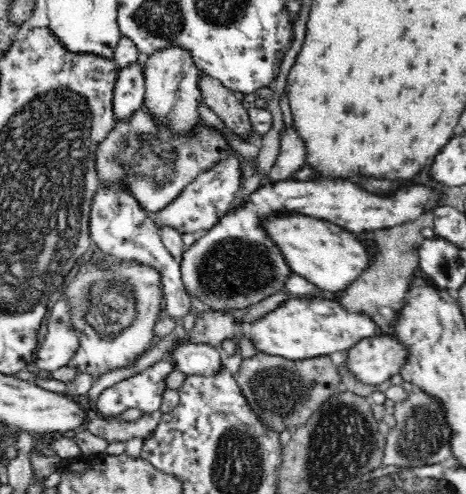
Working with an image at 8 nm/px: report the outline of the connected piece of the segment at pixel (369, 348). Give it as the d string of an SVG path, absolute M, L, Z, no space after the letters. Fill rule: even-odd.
M395 336L364 338L347 352L344 366L362 384L382 384L406 362L406 347Z

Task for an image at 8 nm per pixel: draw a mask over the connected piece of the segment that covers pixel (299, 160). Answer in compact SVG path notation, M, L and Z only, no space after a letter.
M285 125L279 134L279 153L270 168L272 181L296 180L293 176L306 165L307 150L298 130L293 125Z

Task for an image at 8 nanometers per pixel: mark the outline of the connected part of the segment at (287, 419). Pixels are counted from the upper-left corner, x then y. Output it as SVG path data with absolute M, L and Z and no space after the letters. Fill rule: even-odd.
M260 351L252 357L243 358L238 372L233 375L261 422L278 432L286 426L304 424L310 414L336 392L342 380L338 367L328 356L290 360ZM312 382L315 382L313 387L310 386Z

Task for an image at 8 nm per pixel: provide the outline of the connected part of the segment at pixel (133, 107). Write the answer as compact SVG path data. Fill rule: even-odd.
M132 63L117 71L117 80L112 96L114 124L127 123L131 116L142 107L144 100L144 79L142 67Z

